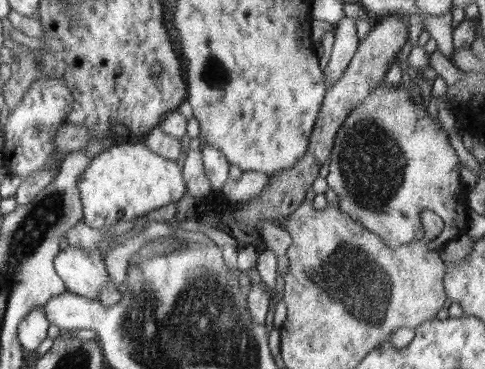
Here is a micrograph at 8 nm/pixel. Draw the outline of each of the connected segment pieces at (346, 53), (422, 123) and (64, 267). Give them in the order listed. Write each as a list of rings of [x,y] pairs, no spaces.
[[[343,18],[341,22],[335,24],[335,40],[333,40],[333,50],[329,56],[329,64],[325,66],[325,80],[335,84],[345,68],[349,66],[353,54],[357,52],[359,40],[355,36],[355,20],[353,18]]]
[[[383,78],[383,82],[371,90],[369,98],[345,118],[343,126],[335,134],[327,164],[329,174],[325,180],[327,188],[337,194],[339,212],[365,226],[365,230],[375,234],[383,246],[397,250],[403,244],[407,246],[411,242],[423,242],[425,230],[421,226],[421,212],[433,212],[443,222],[439,238],[427,242],[431,250],[443,250],[443,246],[467,234],[467,210],[463,208],[467,188],[459,176],[461,164],[449,146],[445,130],[429,118],[427,108],[423,106],[423,98],[419,98],[413,86],[413,80],[405,80],[397,90],[391,90],[385,86]]]
[[[65,248],[59,250],[53,268],[65,284],[65,292],[95,300],[101,294],[101,288],[109,282],[109,272],[99,250],[81,250]]]

